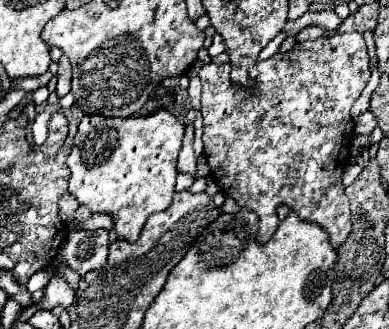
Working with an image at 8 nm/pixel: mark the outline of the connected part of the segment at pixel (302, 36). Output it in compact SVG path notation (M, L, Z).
M309 25L309 27L305 27L305 29L297 35L297 39L299 39L299 43L303 43L303 41L307 41L307 39L319 39L319 37L331 37L331 35L335 35L335 31L327 31L327 29L323 29L323 27Z

